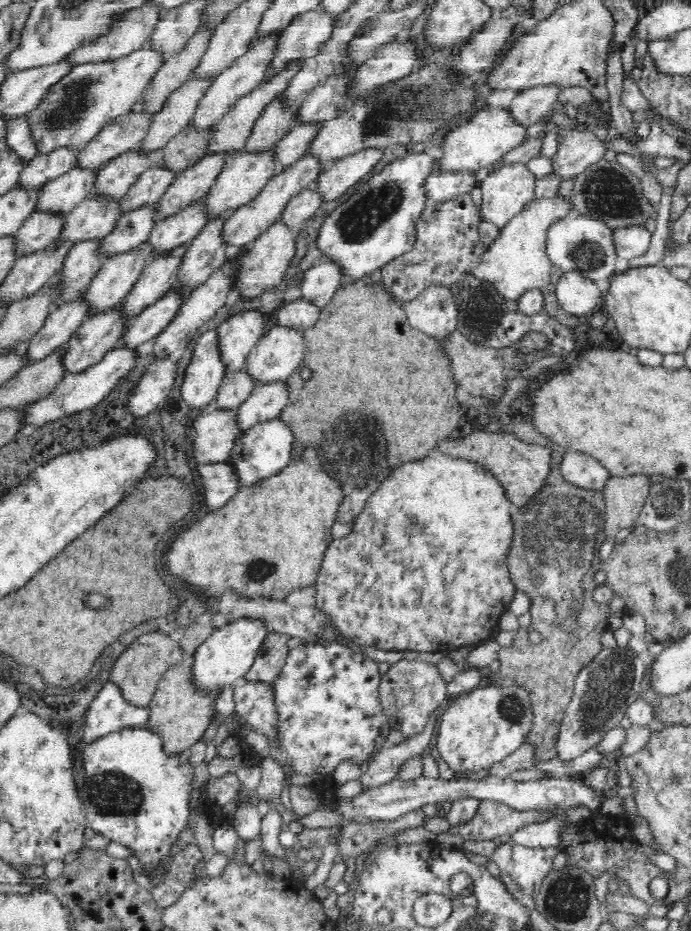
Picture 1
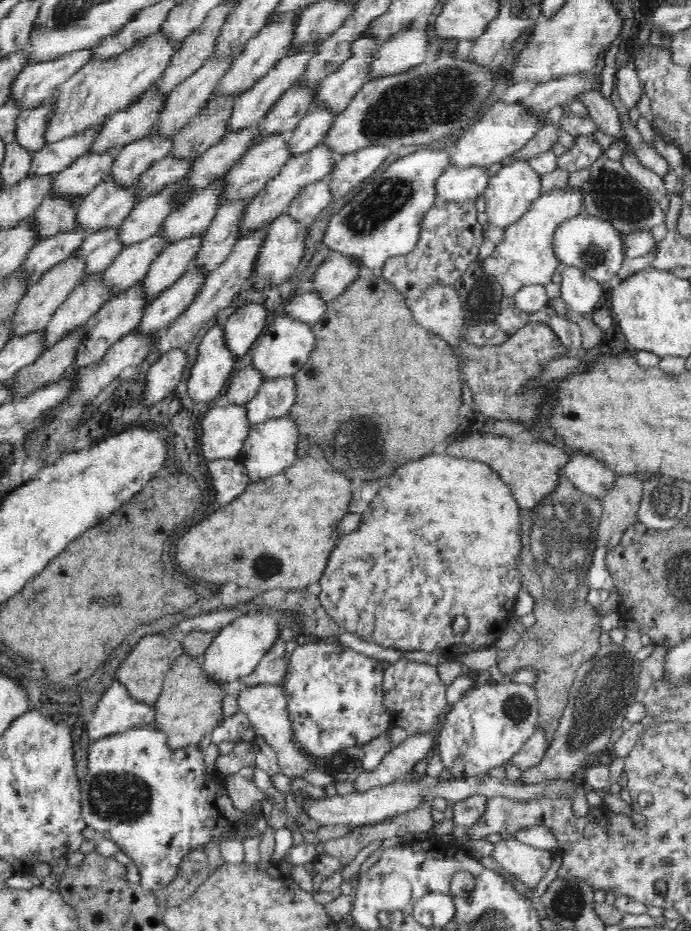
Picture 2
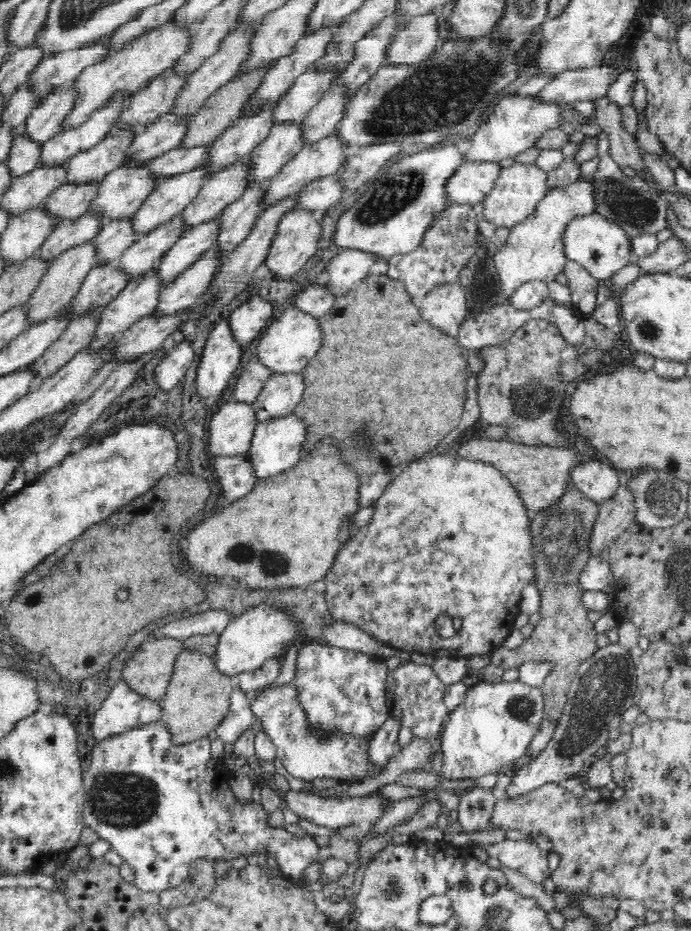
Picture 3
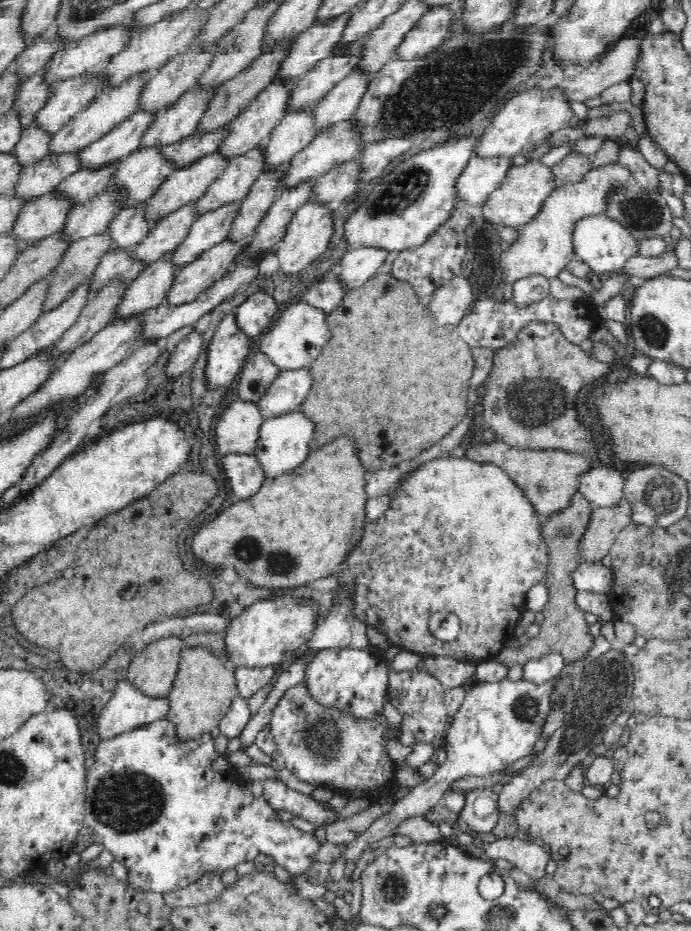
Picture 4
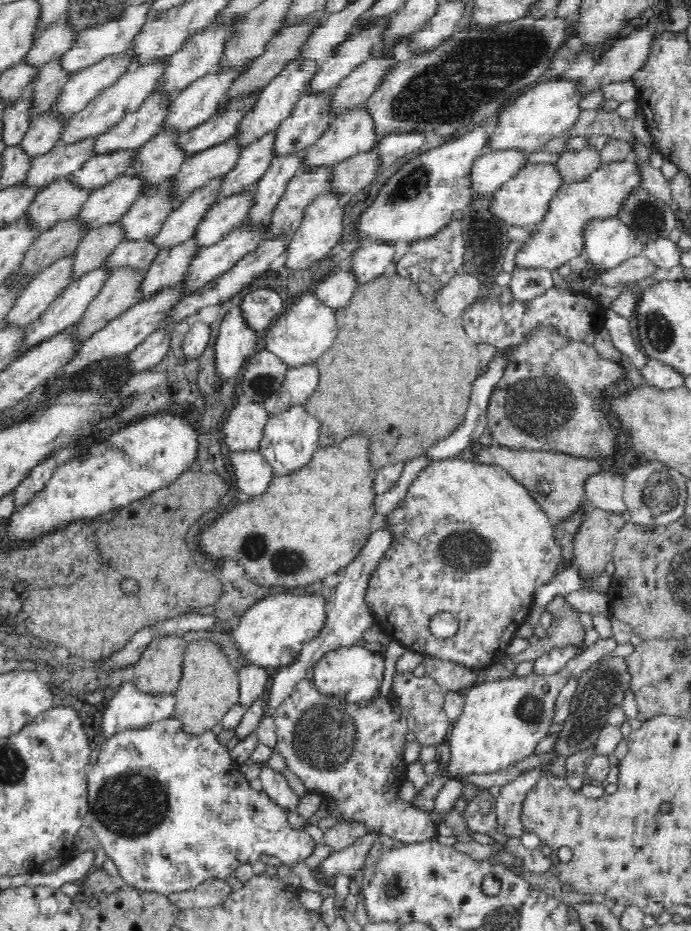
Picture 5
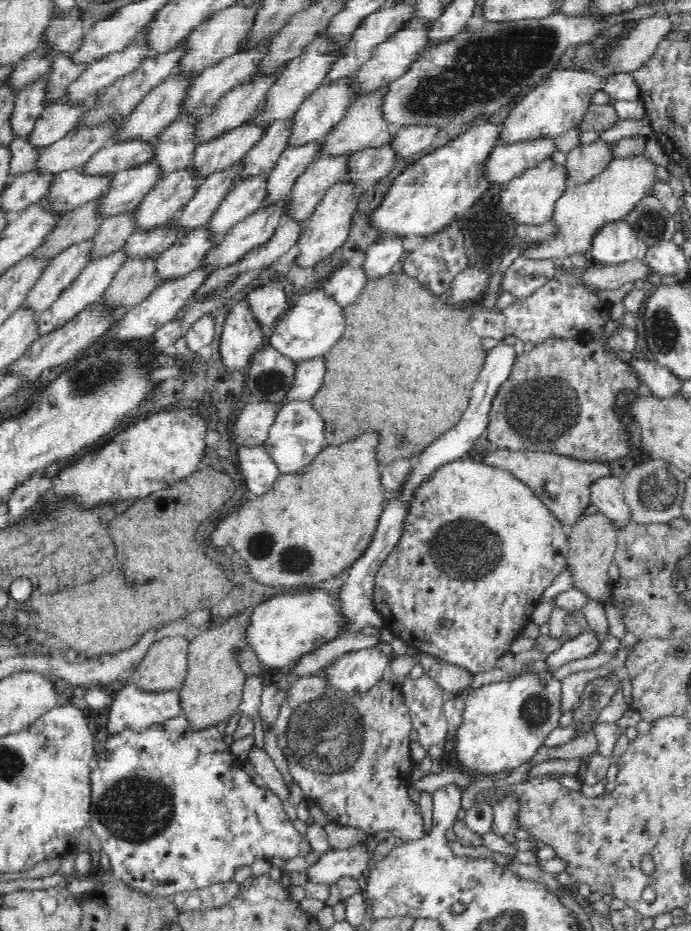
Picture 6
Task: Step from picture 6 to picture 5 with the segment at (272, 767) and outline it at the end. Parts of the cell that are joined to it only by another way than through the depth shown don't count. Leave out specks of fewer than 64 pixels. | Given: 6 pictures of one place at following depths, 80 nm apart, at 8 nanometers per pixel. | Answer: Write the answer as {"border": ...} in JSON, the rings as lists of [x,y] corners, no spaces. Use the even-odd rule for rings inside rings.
{"border":[[[269,762],[260,764],[260,775],[263,790],[285,809],[295,808],[300,804],[300,796],[296,795],[288,785],[286,778],[272,767]]]}

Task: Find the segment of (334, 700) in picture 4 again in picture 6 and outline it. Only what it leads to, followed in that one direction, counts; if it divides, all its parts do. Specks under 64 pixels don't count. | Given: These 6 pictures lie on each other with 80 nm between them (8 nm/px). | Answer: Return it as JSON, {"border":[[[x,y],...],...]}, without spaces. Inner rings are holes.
{"border":[[[370,647],[356,650],[337,659],[337,662],[324,668],[322,674],[338,690],[347,693],[360,693],[374,686],[388,671],[390,658],[380,648]]]}

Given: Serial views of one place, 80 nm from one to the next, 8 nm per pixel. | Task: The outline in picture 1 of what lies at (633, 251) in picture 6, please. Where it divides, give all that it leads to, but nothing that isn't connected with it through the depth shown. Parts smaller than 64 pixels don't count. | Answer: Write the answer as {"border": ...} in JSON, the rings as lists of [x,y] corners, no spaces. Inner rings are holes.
{"border":[[[572,212],[566,218],[560,218],[548,230],[546,250],[552,264],[562,272],[580,271],[584,277],[593,281],[611,280],[616,274],[616,245],[612,229],[597,218],[590,218]]]}

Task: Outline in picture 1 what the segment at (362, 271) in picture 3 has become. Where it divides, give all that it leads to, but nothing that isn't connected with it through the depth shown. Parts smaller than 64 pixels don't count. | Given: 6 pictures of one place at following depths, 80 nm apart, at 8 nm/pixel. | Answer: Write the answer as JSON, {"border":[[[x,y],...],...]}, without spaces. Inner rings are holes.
{"border":[[[324,254],[323,257],[304,272],[304,277],[299,284],[302,297],[325,307],[336,294],[338,288],[349,281],[342,265],[332,259],[332,255]]]}

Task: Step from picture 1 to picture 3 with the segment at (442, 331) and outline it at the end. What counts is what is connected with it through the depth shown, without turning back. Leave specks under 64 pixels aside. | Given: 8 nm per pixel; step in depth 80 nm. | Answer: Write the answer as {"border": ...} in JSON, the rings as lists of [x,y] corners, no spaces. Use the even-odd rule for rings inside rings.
{"border":[[[459,280],[436,286],[426,294],[420,304],[420,312],[432,326],[448,330],[456,337],[461,322],[468,316],[468,298],[466,289]]]}

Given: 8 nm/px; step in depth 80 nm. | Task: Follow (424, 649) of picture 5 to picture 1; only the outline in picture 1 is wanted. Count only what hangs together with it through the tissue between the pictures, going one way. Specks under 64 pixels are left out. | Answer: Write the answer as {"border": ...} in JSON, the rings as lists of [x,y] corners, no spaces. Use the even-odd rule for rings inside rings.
{"border":[[[431,453],[417,461],[401,463],[388,478],[368,498],[364,511],[354,520],[352,532],[343,537],[335,538],[328,546],[320,572],[315,582],[315,607],[325,613],[330,625],[338,632],[352,639],[355,644],[376,645],[381,650],[388,651],[418,651],[420,653],[441,653],[449,655],[457,648],[470,648],[470,644],[485,644],[493,640],[501,631],[500,618],[510,610],[516,590],[508,569],[508,554],[514,546],[514,507],[506,494],[506,489],[496,479],[492,471],[480,463],[462,458],[453,458],[444,453]]]}

